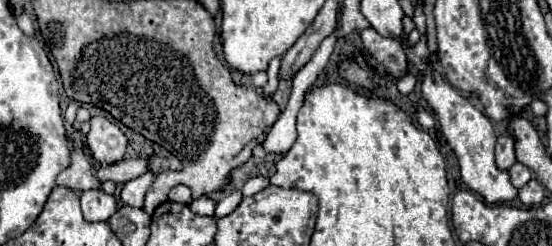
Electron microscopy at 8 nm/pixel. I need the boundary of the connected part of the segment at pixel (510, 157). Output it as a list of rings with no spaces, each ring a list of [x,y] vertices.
[[[501,135],[497,139],[495,163],[501,171],[507,171],[515,163],[515,151],[513,151],[513,137],[511,135]]]

